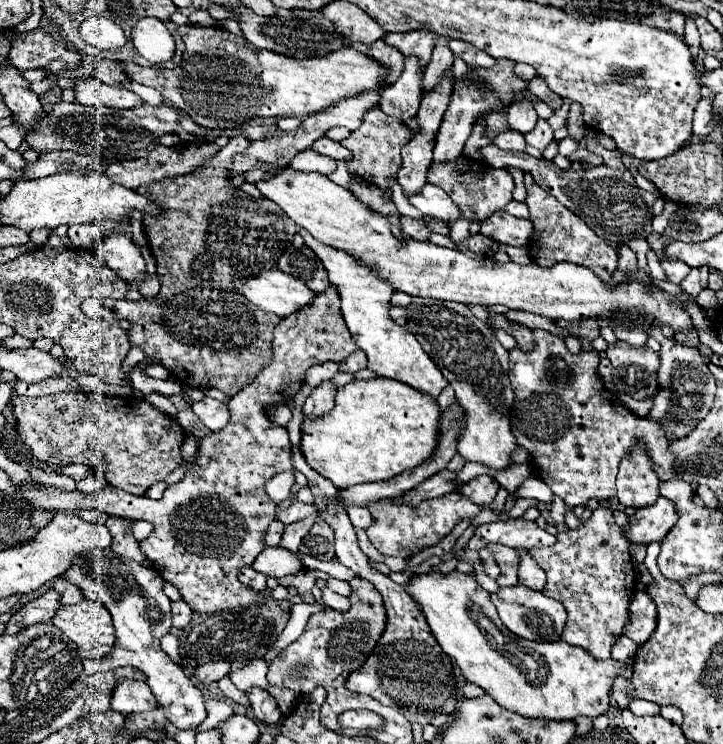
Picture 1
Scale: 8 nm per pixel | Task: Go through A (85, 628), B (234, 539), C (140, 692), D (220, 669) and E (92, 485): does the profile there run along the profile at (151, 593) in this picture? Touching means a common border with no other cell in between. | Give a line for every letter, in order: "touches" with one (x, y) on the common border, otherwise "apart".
A: touches (112, 624)
B: touches (159, 573)
C: touches (152, 692)
D: touches (195, 683)
E: apart

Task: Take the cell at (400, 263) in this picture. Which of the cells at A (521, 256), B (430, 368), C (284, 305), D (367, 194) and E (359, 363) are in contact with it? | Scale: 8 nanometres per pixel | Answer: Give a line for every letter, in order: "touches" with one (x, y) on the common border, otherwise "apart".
A: touches (520, 263)
B: touches (349, 255)
C: apart
D: touches (367, 205)
E: apart

